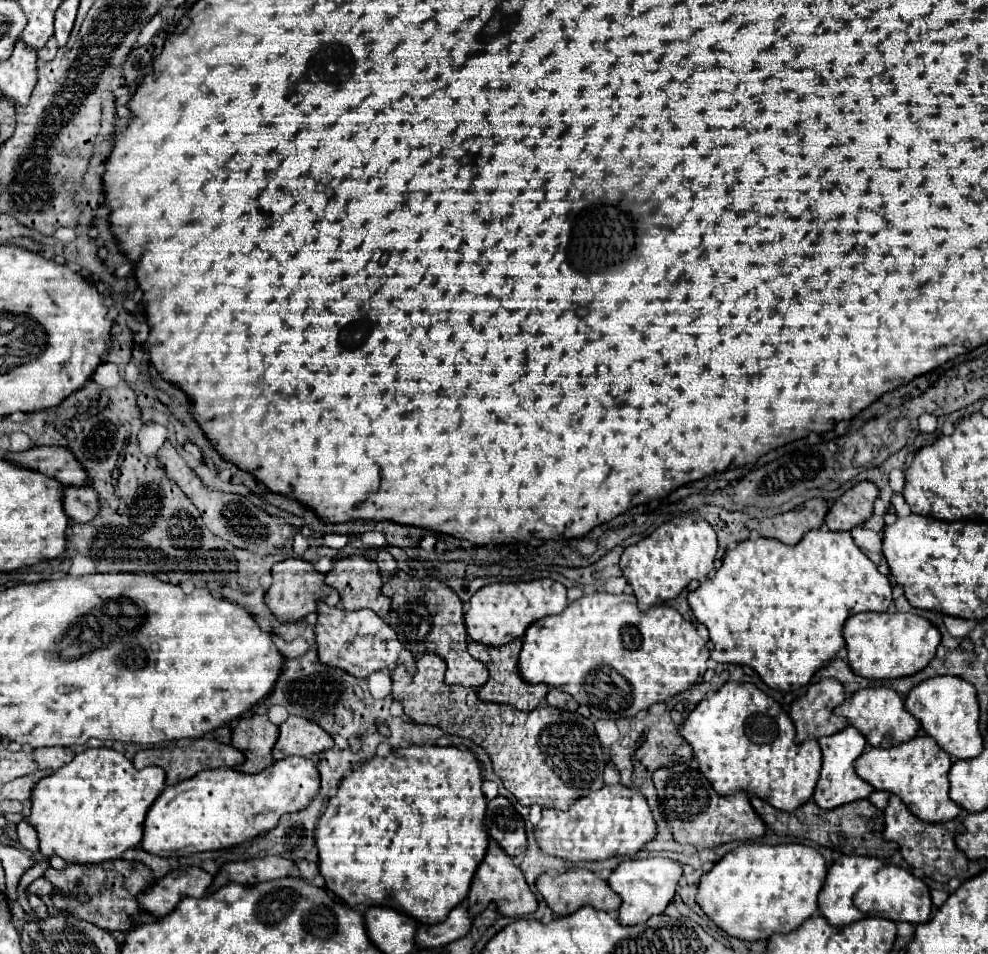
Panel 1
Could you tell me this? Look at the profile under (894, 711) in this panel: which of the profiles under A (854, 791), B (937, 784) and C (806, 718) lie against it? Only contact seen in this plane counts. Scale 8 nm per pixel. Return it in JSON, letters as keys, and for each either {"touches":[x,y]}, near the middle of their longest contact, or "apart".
{"A":{"touches":[861,733]},"B":{"touches":[892,745]},"C":{"touches":[841,714]}}

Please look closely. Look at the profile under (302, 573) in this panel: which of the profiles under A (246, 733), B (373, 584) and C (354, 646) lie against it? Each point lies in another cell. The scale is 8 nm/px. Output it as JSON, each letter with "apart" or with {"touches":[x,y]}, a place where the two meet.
{"A":"apart","B":{"touches":[333,587]},"C":{"touches":[326,602]}}

